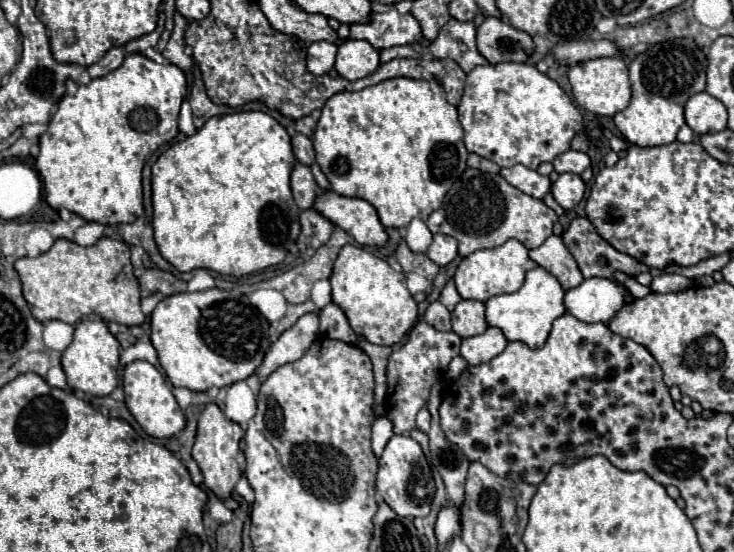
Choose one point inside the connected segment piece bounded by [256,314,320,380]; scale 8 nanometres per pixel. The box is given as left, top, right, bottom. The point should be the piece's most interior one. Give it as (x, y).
(292, 344)

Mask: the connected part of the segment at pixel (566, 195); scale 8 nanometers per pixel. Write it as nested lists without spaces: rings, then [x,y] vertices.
[[[560,174],[552,184],[552,196],[564,210],[572,210],[582,200],[584,190],[586,186],[578,174]]]

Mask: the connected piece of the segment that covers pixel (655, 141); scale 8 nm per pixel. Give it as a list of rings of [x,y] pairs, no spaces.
[[[680,38],[672,42],[658,44],[656,48],[638,54],[630,64],[632,100],[630,104],[614,116],[616,128],[634,146],[662,146],[676,140],[678,130],[684,126],[684,102],[690,94],[702,92],[706,88],[706,54],[696,46],[692,38]]]

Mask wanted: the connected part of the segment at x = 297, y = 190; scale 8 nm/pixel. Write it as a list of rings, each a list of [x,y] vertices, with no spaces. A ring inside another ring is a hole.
[[[294,162],[292,176],[290,176],[290,186],[292,186],[294,200],[302,210],[306,210],[314,204],[314,198],[318,194],[318,184],[316,184],[308,166],[304,166],[300,162]]]

